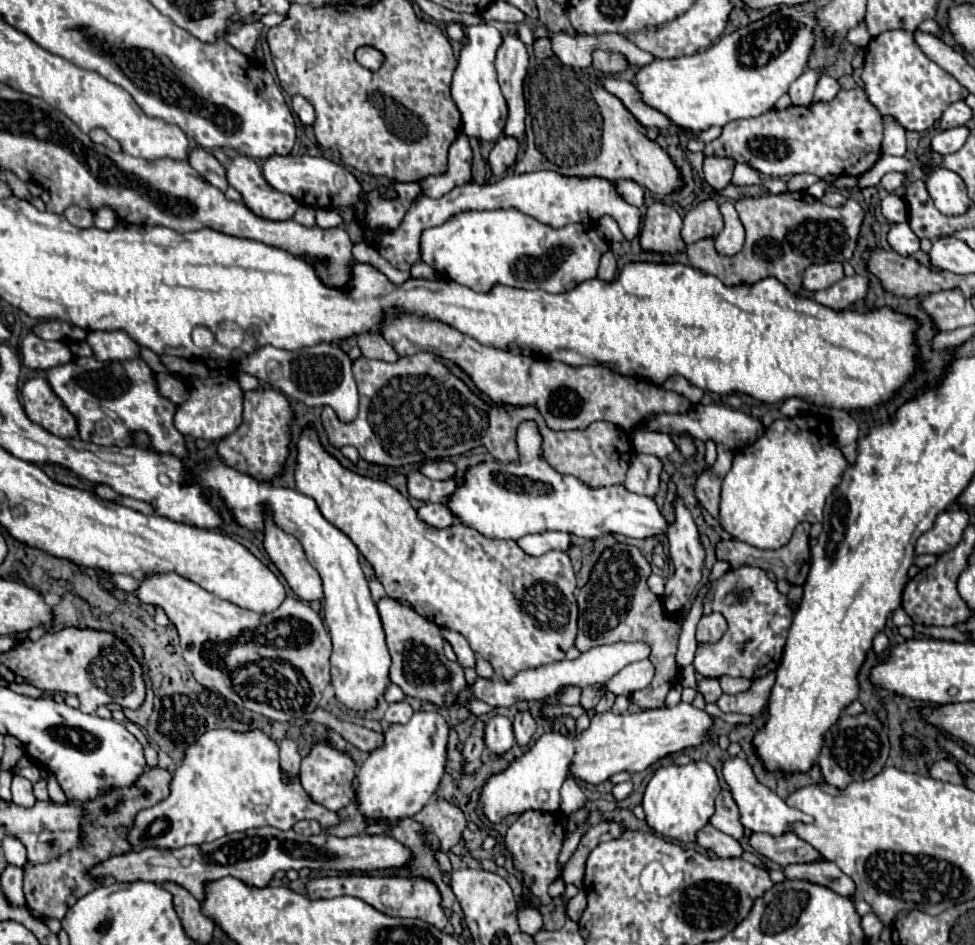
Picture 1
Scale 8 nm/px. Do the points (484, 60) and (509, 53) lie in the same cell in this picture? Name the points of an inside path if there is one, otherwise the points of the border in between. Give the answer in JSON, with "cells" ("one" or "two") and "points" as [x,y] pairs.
{"cells":"two","points":[[503,37],[502,46],[498,50],[495,63],[497,79],[502,94],[506,99],[508,111],[503,135]]}

